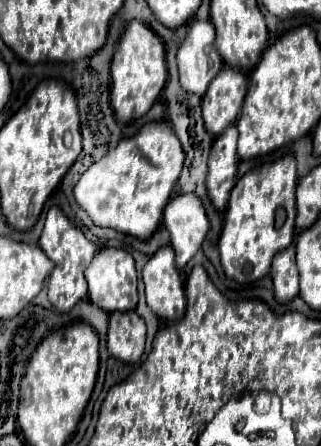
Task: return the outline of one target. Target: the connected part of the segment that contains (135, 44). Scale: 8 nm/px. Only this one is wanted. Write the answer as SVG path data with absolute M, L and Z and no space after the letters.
M133 20L115 50L111 62L111 106L115 118L123 124L129 124L151 110L155 100L159 98L167 80L167 64L165 64L165 46L157 38L157 34L139 20Z

